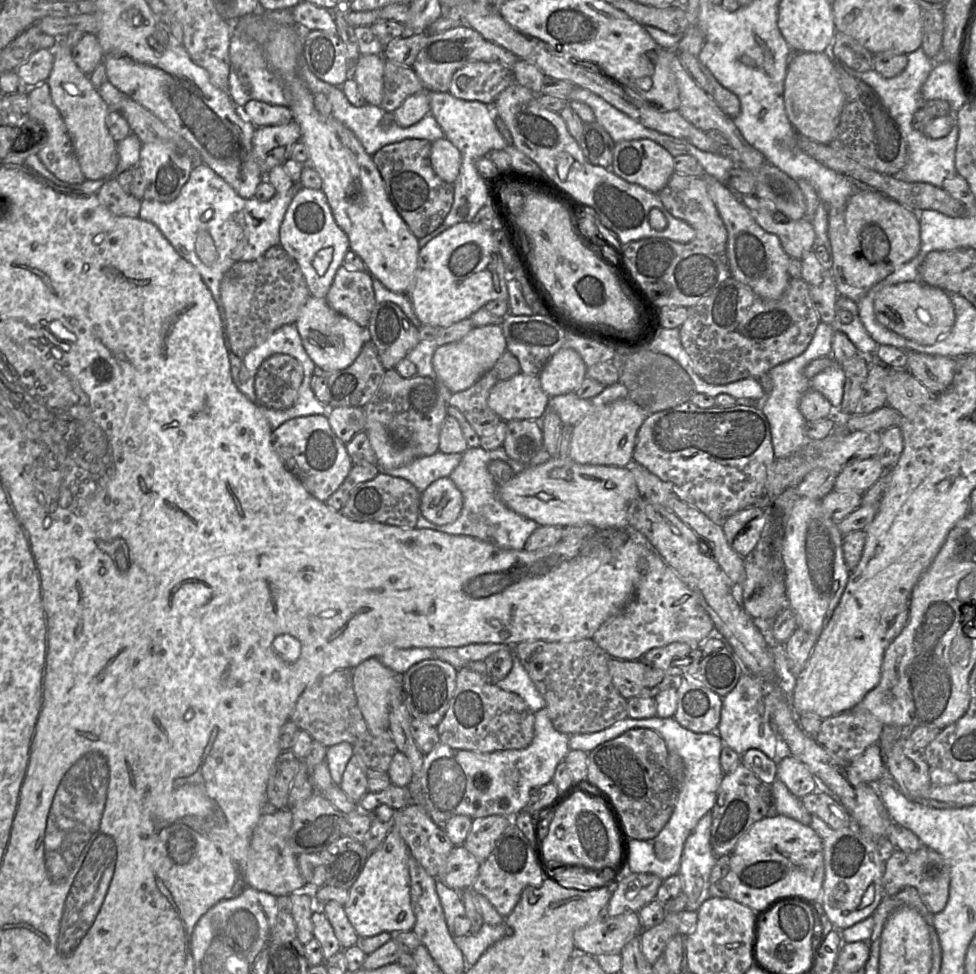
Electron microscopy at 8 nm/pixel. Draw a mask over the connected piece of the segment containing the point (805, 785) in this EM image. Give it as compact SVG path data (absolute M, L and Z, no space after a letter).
M792 755L778 762L777 779L781 780L797 798L803 798L815 790L813 774L805 764Z

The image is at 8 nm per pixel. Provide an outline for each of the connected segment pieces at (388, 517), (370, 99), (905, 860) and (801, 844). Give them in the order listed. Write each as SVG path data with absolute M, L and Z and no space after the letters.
M379 472L373 479L356 486L340 512L353 521L375 521L402 528L415 528L420 515L421 493L408 480Z
M382 54L360 55L352 69L351 77L357 82L367 104L380 106L383 98L385 59Z
M924 845L913 853L894 850L885 862L882 879L883 897L893 896L905 887L914 887L926 907L933 914L937 914L948 902L950 880L949 865L935 850Z
M780 814L767 815L750 827L730 854L728 898L750 907L754 912L772 899L783 895L794 894L815 900L821 895L824 875L823 847L817 833L811 827L790 817Z

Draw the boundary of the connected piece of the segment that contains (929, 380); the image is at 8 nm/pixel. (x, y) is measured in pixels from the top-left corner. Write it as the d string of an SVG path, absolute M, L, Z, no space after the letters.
M906 351L906 355L908 360L905 369L931 394L938 395L951 385L957 371L954 358L915 351Z

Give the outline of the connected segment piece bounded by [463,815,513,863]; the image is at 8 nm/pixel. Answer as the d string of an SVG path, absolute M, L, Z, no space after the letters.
M491 815L472 819L471 829L463 846L482 863L490 855L503 832L511 825L513 817Z

